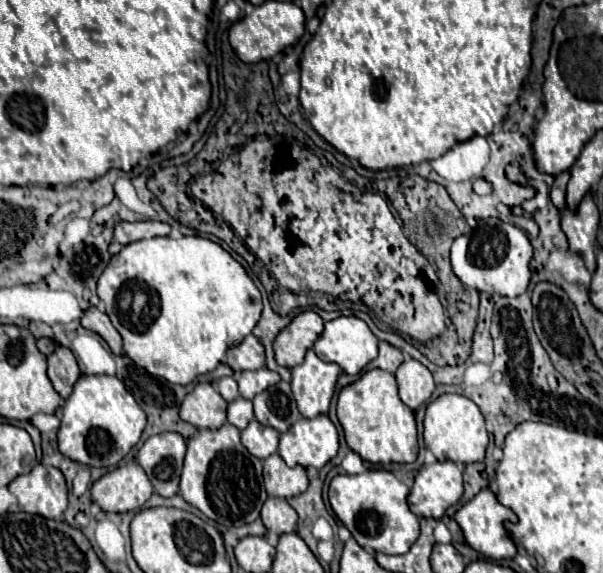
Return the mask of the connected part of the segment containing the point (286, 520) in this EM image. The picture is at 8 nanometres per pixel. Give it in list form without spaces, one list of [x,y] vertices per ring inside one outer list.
[[[270,497],[262,507],[262,523],[268,533],[284,535],[284,533],[296,533],[298,513],[286,503],[286,499]]]

